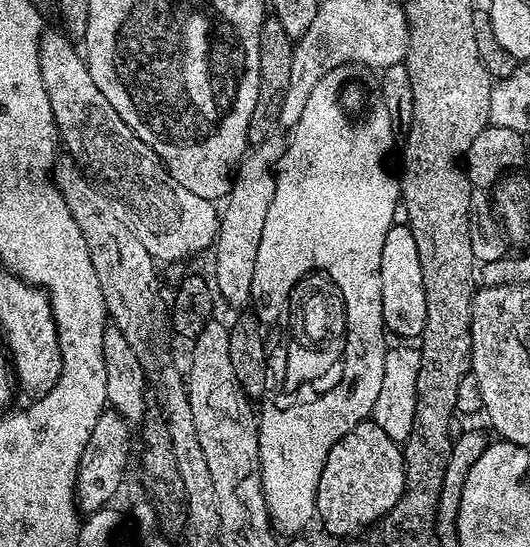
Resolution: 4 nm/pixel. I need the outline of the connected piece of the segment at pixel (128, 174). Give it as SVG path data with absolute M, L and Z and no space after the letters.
M47 28L38 41L40 75L44 79L44 89L48 91L48 101L52 103L52 115L65 152L101 193L107 193L113 201L117 201L118 208L134 229L136 239L144 243L148 255L152 255L155 262L180 261L193 253L202 253L205 249L207 252L218 238L219 206L214 206L215 202L209 196L201 197L188 191L188 187L180 187L180 183L176 183L156 151L152 151L148 143L141 141L132 127L128 127L128 123L124 123L124 119L116 115L116 107L112 107L112 103L104 99L104 91L96 87L88 71L85 56L79 50L78 53L74 50L75 42L65 32L55 29Z

